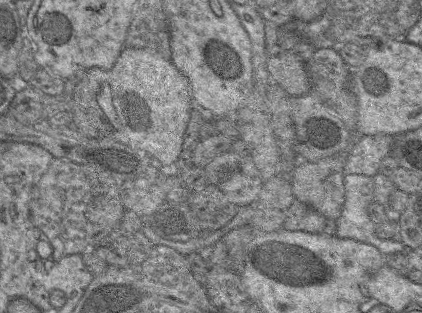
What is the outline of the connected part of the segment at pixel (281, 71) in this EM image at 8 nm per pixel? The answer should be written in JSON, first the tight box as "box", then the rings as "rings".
{"box":[266,52,310,96],"rings":[[[280,52],[268,55],[266,69],[270,80],[289,96],[302,96],[310,92],[306,62],[295,53]]]}

